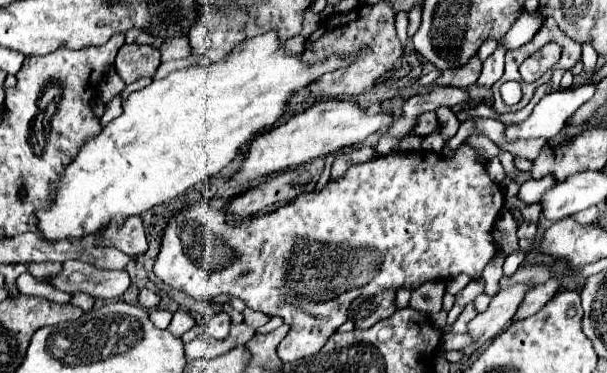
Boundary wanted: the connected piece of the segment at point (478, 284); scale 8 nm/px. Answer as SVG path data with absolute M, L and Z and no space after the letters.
M472 279L458 295L456 295L456 301L454 301L454 307L448 311L448 323L454 323L454 319L462 313L462 309L474 301L480 293L484 293L484 279Z

